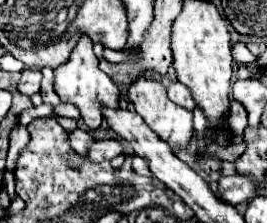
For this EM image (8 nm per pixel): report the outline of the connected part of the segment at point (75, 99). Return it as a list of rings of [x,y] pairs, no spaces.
[[[81,35],[81,39],[77,41],[75,49],[69,55],[69,59],[55,69],[55,91],[61,101],[75,103],[79,107],[81,117],[85,119],[89,129],[97,129],[101,125],[101,119],[103,119],[101,109],[99,109],[101,103],[105,103],[107,107],[119,107],[117,105],[119,89],[113,83],[113,79],[99,69],[99,61],[93,53],[93,43],[87,35]]]

